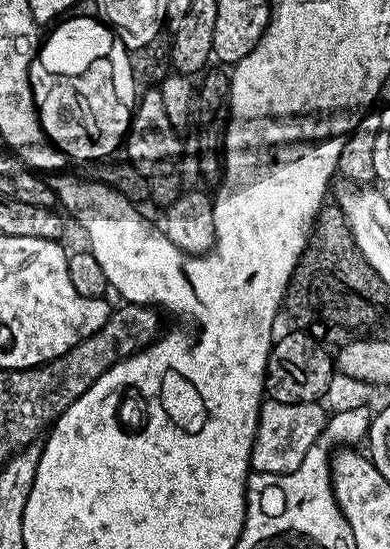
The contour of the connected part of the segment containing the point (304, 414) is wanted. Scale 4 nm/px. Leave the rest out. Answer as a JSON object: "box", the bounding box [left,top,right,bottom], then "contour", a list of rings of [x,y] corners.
{"box":[249,399,327,474],"contour":[[[266,399],[261,406],[261,413],[257,419],[257,441],[253,444],[253,453],[249,459],[253,472],[267,474],[287,474],[291,470],[299,470],[299,462],[311,446],[315,446],[321,439],[321,431],[327,428],[327,408],[321,402],[275,402]]]}

